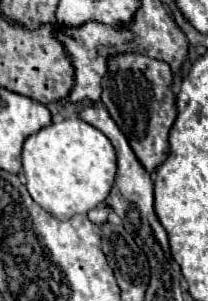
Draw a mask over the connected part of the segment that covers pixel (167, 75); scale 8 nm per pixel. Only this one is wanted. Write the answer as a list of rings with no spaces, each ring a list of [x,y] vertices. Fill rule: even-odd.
[[[120,54],[112,58],[110,72],[102,80],[102,102],[128,138],[140,164],[146,172],[154,172],[168,156],[168,134],[176,118],[170,66],[144,54]]]

